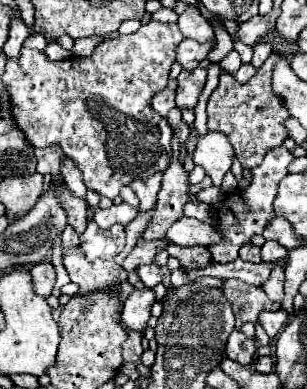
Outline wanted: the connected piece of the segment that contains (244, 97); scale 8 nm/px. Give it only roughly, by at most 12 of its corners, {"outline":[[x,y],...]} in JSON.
{"outline":[[274,53],[244,85],[222,73],[208,129],[244,169],[282,145],[288,119],[270,91]]}

